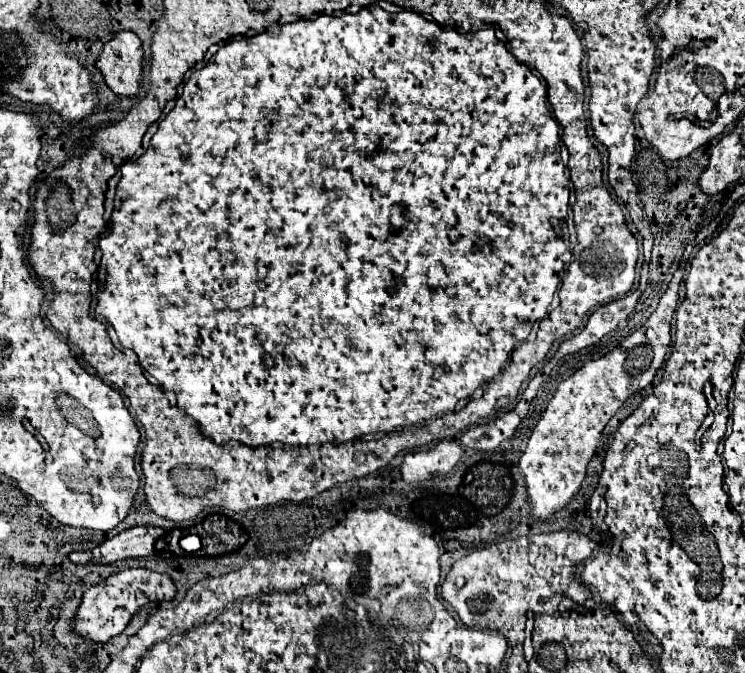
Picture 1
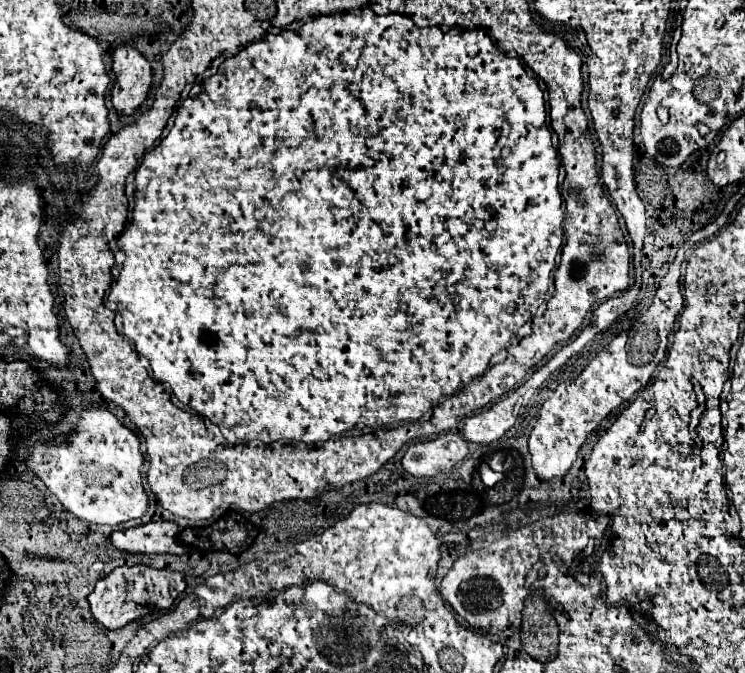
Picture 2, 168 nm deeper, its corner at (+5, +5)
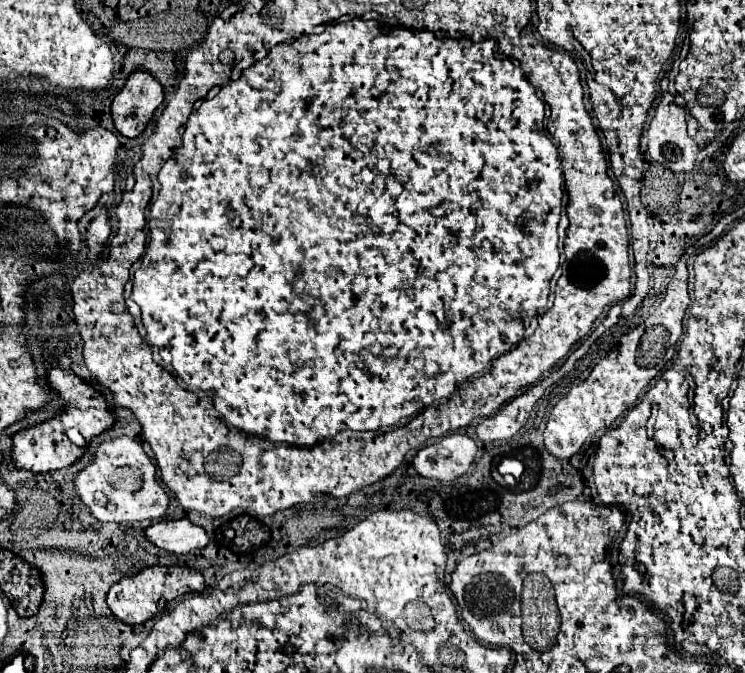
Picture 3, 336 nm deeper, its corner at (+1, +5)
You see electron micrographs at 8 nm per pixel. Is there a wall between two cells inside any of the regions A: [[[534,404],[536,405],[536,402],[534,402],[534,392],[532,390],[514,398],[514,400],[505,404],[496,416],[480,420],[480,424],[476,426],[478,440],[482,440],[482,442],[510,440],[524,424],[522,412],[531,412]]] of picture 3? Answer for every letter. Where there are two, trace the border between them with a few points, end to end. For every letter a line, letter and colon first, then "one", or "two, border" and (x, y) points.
A: one

